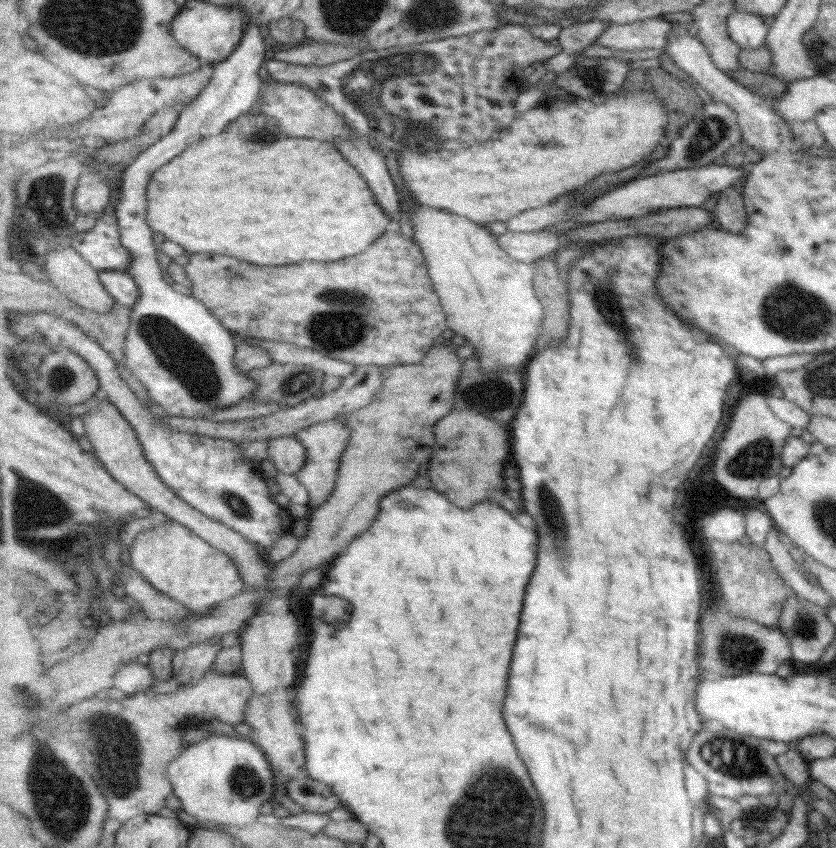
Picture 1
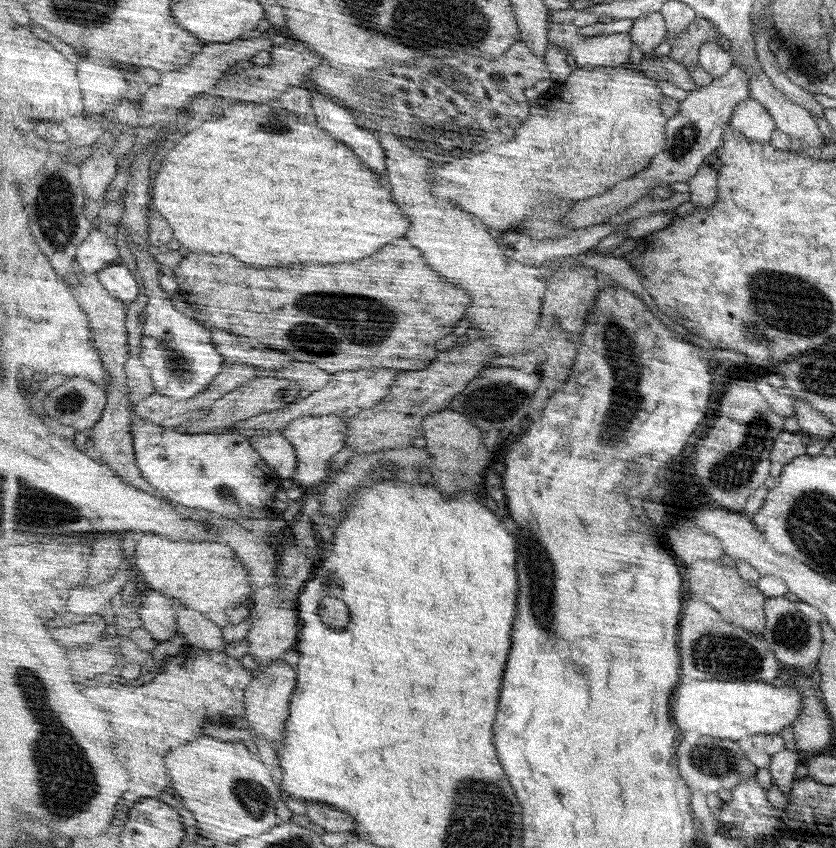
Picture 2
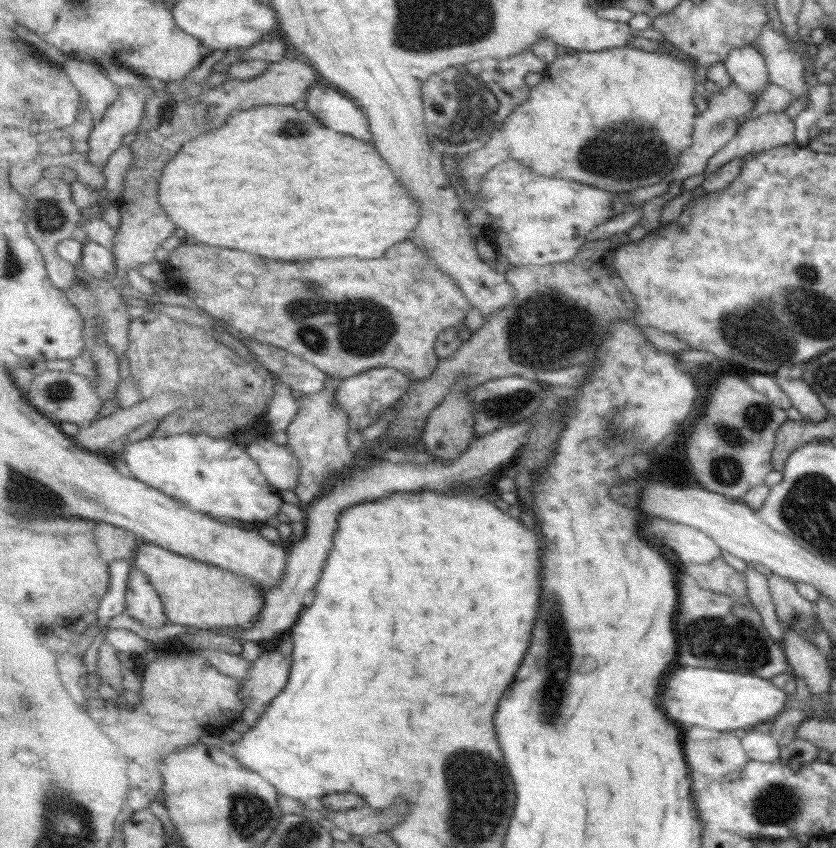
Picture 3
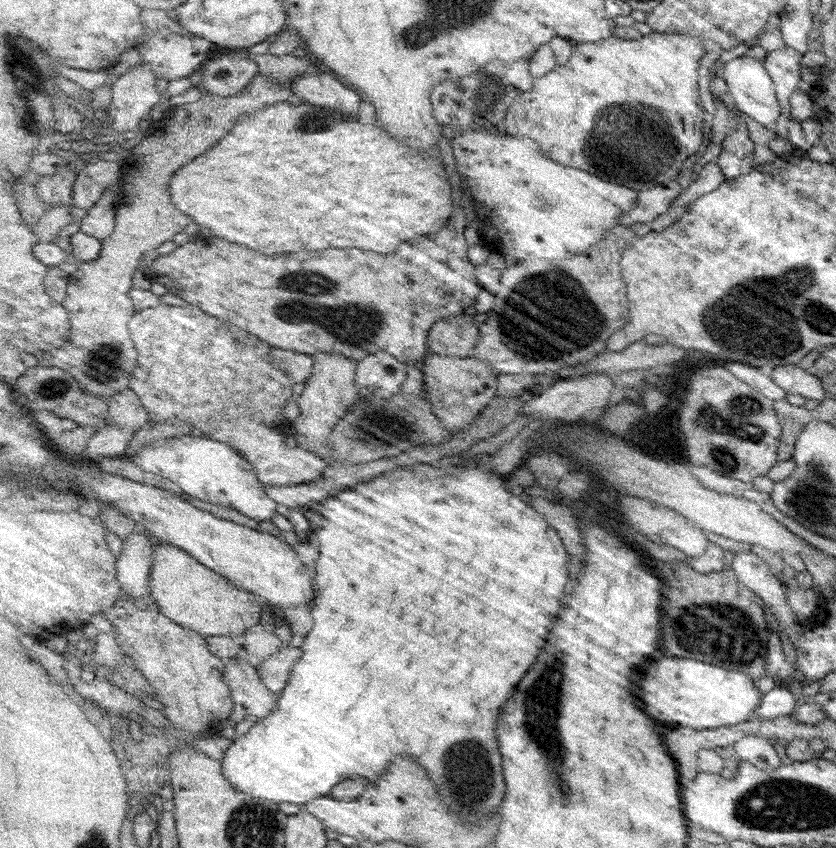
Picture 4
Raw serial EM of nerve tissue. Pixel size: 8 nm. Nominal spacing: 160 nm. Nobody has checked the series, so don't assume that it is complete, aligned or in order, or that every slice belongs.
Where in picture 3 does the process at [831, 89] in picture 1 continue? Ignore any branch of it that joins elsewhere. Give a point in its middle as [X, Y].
[774, 130]

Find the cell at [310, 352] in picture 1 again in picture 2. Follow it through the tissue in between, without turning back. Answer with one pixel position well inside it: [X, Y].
[239, 349]

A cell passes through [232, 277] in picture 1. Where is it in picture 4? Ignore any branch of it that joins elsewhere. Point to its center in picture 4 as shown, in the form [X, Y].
[352, 302]

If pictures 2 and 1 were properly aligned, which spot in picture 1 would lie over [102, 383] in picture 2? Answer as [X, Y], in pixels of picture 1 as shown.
[92, 366]

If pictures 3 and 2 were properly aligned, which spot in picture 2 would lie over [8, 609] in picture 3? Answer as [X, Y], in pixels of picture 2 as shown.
[16, 607]

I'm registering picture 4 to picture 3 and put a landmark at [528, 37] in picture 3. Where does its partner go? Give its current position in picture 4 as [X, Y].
[538, 25]

